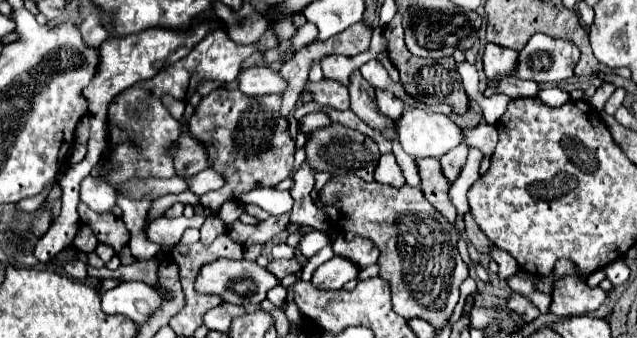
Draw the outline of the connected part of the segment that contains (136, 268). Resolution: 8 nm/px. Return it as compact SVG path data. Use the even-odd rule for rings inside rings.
M154 257L150 261L136 261L132 265L120 265L116 270L110 270L107 267L94 268L87 265L87 273L91 278L144 281L150 285L158 285L158 261L160 261L160 257Z

